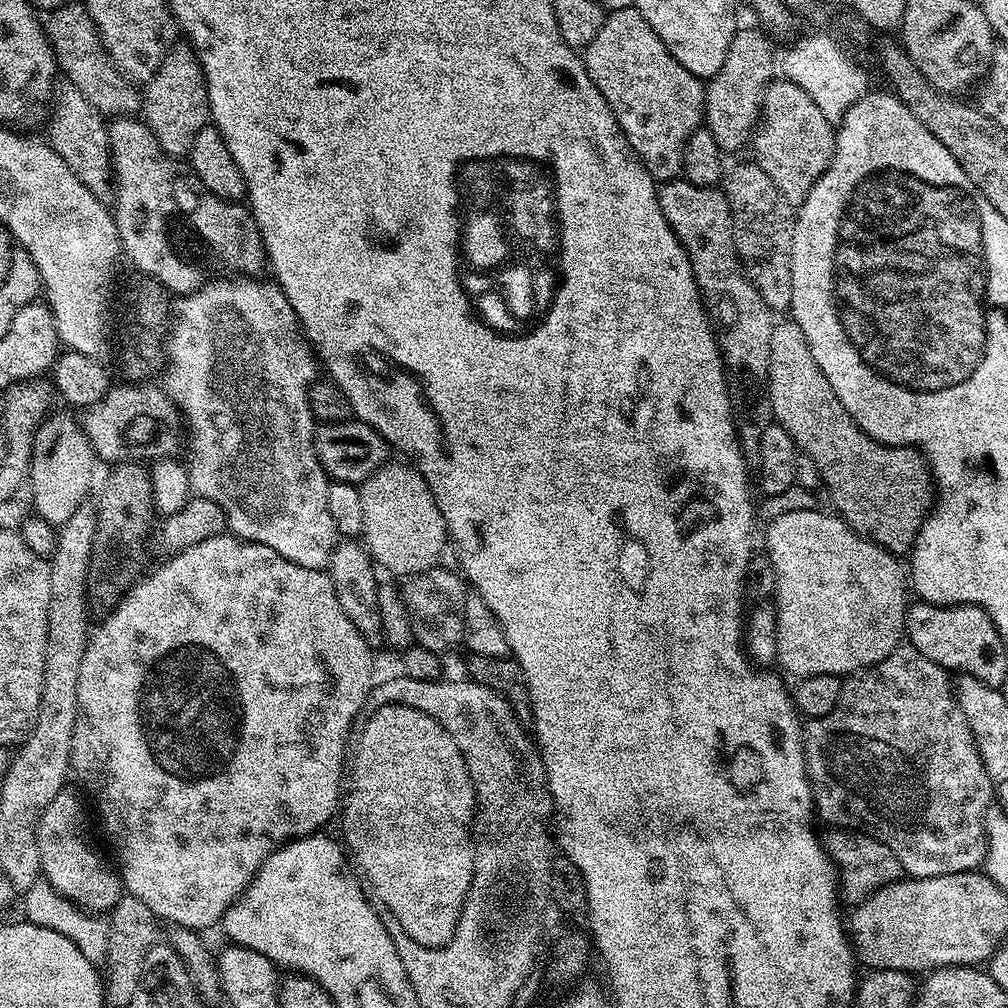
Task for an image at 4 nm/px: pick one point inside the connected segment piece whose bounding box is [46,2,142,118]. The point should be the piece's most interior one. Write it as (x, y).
(81, 57)

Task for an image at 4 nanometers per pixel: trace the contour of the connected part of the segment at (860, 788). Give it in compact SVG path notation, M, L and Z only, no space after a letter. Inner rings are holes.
M901 643L900 647L892 651L889 656L882 658L882 662L878 662L873 668L865 668L849 675L841 683L838 706L834 706L834 710L830 710L830 714L822 718L807 721L804 728L804 761L808 771L808 781L812 787L812 802L819 819L821 816L828 826L862 832L890 846L890 850L898 858L901 869L909 877L917 880L934 878L942 874L970 872L983 865L984 856L988 852L984 816L994 804L994 789L990 782L990 774L980 757L976 735L970 730L970 722L966 720L966 714L962 714L962 706L956 701L953 677L948 669L938 666L938 662L930 662L926 654L918 654L918 650L912 644Z

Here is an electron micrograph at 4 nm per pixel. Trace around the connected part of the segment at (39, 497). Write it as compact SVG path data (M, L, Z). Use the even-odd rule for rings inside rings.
M49 415L36 430L32 443L32 465L28 471L27 491L32 491L31 507L35 515L53 526L61 526L89 499L92 467L98 457L83 427L68 416Z

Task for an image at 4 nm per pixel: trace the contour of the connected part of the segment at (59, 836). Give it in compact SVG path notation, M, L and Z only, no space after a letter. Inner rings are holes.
M64 787L54 802L46 806L36 823L36 845L42 876L65 899L91 914L107 913L119 902L122 895L119 875L113 869L111 872L107 862L92 849L84 829L84 804L71 792L71 787Z

